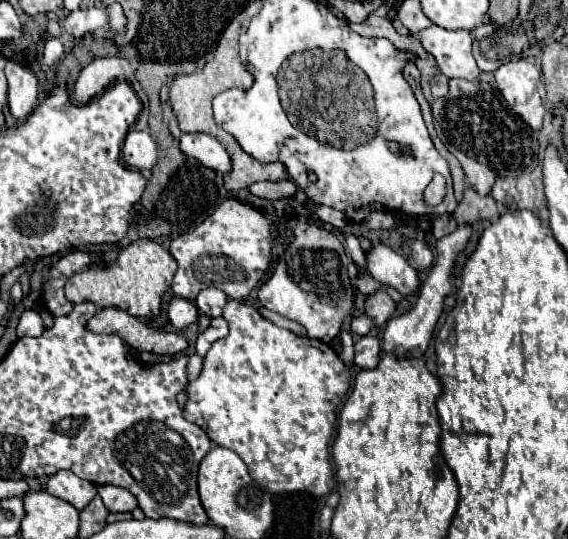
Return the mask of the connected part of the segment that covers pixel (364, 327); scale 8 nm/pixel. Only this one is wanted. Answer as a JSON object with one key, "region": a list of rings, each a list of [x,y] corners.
{"region":[[[361,314],[359,318],[355,318],[351,322],[351,334],[357,334],[357,336],[367,336],[371,330],[371,320],[365,318],[365,314]]]}

